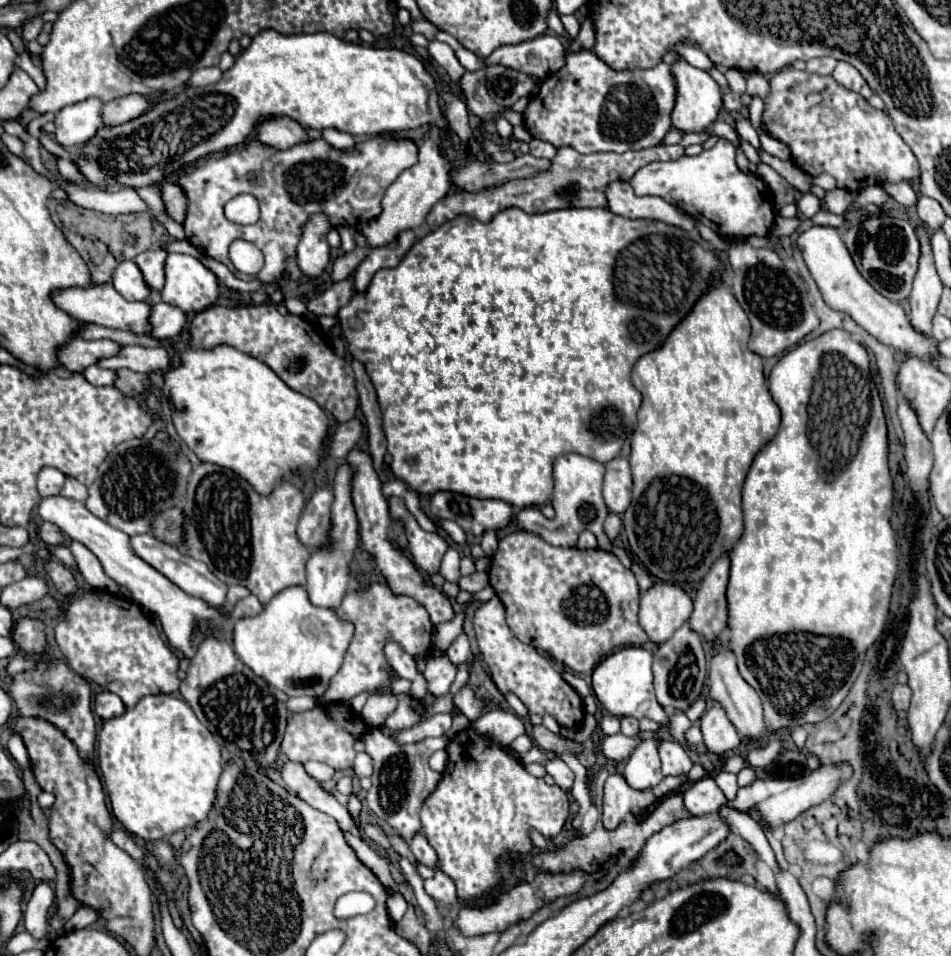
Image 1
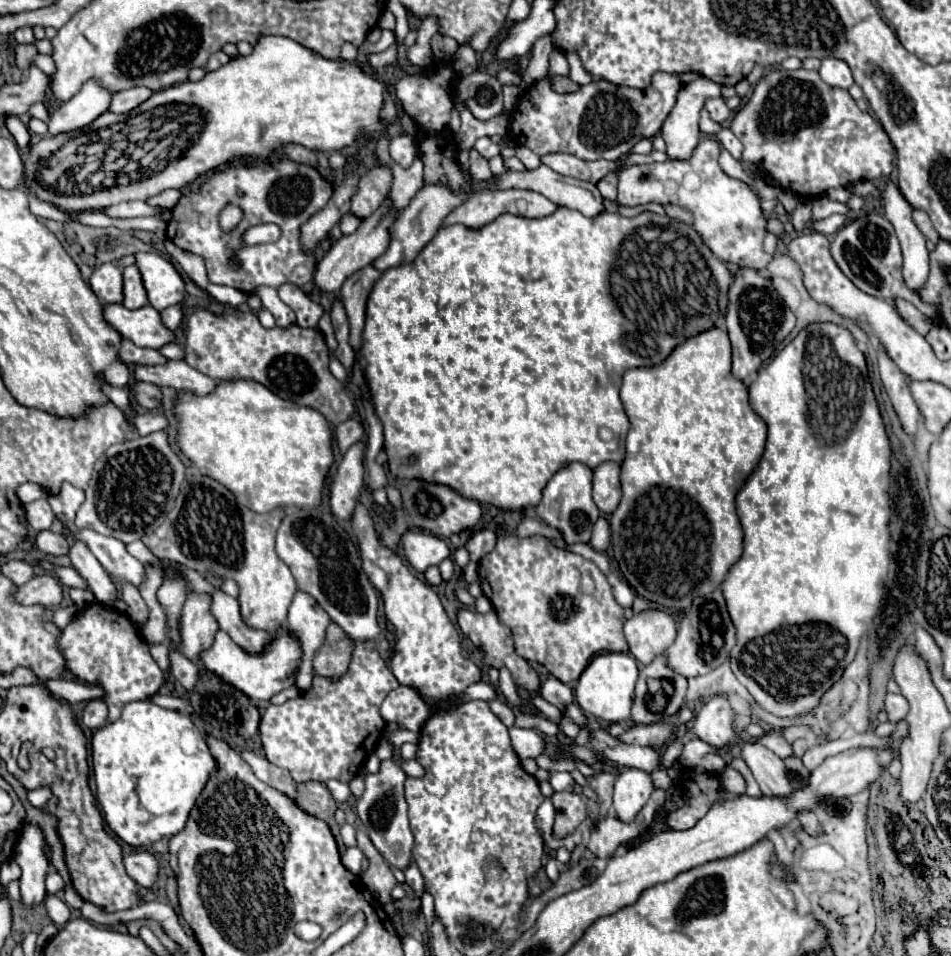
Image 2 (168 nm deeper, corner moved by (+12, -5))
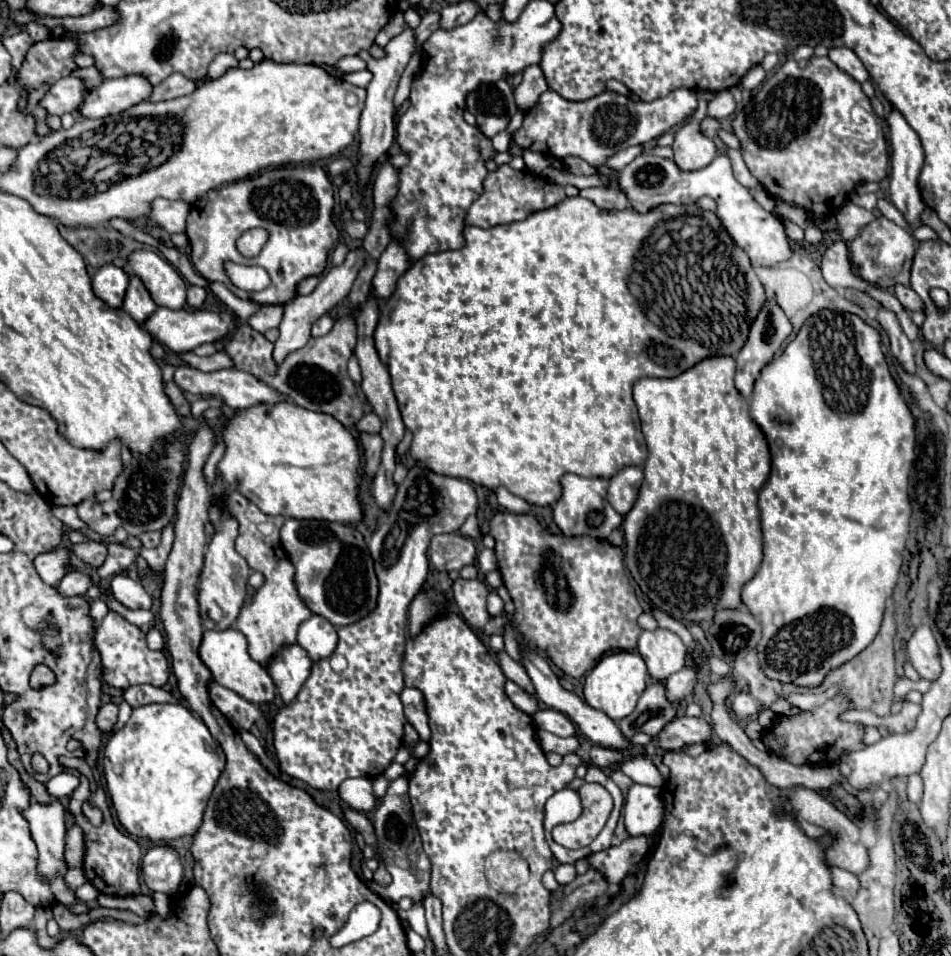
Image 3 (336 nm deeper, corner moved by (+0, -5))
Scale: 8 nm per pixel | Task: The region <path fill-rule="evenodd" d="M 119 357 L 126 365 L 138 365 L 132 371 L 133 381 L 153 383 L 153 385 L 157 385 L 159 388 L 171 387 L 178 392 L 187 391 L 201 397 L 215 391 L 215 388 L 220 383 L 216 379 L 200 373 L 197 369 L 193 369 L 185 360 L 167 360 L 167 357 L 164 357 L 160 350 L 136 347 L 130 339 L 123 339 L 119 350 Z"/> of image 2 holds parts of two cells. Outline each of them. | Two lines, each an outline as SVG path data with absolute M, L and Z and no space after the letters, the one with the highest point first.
M123 339L119 350L119 357L126 365L159 365L167 362L160 350L136 347L130 339Z
M167 360L165 364L137 366L132 371L133 381L153 383L159 388L171 387L199 397L209 395L219 381L193 369L185 360Z

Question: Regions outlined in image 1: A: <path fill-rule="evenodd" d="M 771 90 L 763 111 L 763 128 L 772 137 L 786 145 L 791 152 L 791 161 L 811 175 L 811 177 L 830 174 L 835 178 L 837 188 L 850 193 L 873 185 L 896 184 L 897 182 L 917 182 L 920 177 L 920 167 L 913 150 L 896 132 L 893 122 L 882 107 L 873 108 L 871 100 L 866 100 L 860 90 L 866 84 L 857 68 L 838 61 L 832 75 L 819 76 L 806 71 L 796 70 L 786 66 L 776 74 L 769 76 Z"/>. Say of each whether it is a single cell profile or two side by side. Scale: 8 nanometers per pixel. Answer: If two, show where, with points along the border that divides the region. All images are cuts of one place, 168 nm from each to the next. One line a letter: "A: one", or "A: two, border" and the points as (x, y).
A: two, border (832, 75), (845, 88), (858, 93)

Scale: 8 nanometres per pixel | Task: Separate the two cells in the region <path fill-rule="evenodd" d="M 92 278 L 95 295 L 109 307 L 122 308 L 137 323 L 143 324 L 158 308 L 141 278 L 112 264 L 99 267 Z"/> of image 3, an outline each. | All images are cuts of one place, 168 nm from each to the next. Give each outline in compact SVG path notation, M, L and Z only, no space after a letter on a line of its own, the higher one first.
M112 264L99 267L92 278L95 295L103 299L109 307L122 308L130 281L130 274Z
M130 274L130 281L123 300L123 311L126 311L137 323L143 324L144 320L147 320L157 308L158 305L151 298L141 278Z

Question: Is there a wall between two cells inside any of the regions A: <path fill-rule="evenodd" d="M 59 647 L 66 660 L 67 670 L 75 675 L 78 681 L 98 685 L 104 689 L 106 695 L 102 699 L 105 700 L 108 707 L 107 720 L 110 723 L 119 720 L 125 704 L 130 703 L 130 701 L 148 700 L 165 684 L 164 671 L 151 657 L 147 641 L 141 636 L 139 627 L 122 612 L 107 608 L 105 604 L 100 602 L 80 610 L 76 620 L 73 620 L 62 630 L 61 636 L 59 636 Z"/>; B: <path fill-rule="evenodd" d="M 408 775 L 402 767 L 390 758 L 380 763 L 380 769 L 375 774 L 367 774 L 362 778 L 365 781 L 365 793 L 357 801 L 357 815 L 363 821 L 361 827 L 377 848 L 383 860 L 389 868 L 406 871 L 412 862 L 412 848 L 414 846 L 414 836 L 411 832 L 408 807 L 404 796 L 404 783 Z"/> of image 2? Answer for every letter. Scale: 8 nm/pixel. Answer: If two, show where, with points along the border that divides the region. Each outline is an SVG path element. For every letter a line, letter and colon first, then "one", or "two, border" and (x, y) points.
A: one
B: one

